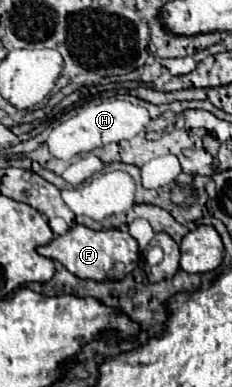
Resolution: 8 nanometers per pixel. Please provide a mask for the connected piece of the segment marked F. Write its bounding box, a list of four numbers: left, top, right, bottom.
[37,226,139,280]

